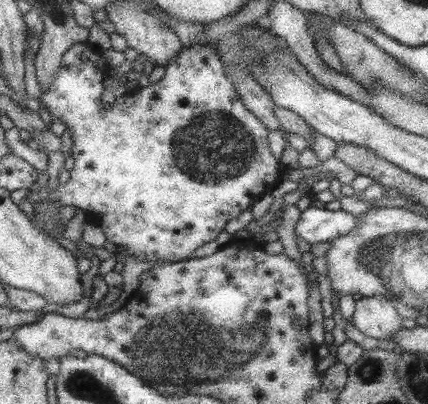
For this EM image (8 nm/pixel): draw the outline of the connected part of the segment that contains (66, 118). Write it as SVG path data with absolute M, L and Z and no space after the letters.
M88 43L74 45L70 52L62 60L62 68L50 88L42 89L40 101L48 110L51 117L60 119L66 129L72 133L73 148L72 156L75 160L75 167L71 171L70 180L55 189L44 189L42 195L50 201L60 205L77 207L84 212L92 212L101 218L101 226L105 231L107 241L115 244L117 247L126 248L129 253L140 261L165 261L178 262L189 260L190 255L196 253L202 245L214 241L222 231L225 231L227 225L237 217L240 217L246 210L251 209L252 205L262 199L264 194L274 191L278 185L285 179L287 169L280 162L280 158L272 155L270 143L268 142L268 128L262 121L250 112L238 90L234 88L234 83L228 74L225 74L225 63L221 60L221 55L216 49L217 45L191 45L189 48L183 48L180 57L170 61L170 65L165 67L165 77L163 81L152 84L146 88L141 88L116 100L116 103L104 108L102 105L102 93L104 93L104 79L110 71L110 67L104 62L103 57L96 55Z

